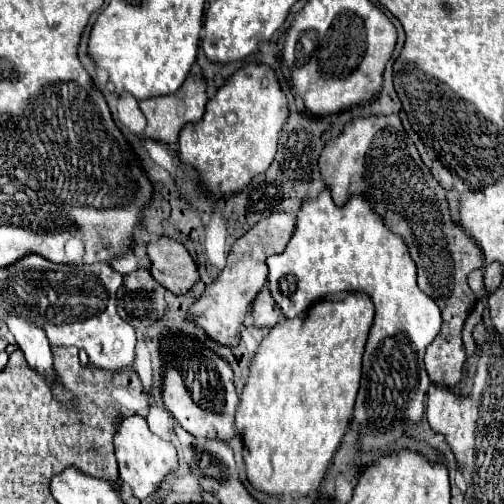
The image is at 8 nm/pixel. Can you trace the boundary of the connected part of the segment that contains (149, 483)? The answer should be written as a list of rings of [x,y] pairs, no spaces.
[[[134,415],[134,417],[122,419],[114,435],[114,447],[116,447],[118,467],[120,467],[120,479],[132,489],[132,495],[138,499],[150,497],[154,491],[158,491],[164,477],[178,469],[178,457],[176,457],[174,443],[164,441],[158,435],[154,435],[148,429],[148,423],[144,417]]]

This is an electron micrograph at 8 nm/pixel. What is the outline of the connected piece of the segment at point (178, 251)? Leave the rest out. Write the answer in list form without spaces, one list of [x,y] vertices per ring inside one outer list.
[[[162,237],[156,243],[148,243],[148,257],[152,261],[150,273],[154,279],[174,295],[188,293],[200,279],[198,265],[184,245],[176,243],[174,239]]]

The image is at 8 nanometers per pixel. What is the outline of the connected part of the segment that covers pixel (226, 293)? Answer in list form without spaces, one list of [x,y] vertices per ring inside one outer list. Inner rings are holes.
[[[272,213],[260,223],[256,223],[248,233],[244,233],[230,249],[228,263],[220,271],[220,275],[204,289],[200,299],[190,307],[186,319],[196,323],[208,339],[218,341],[220,345],[238,345],[240,341],[240,327],[246,319],[246,307],[256,299],[260,289],[266,283],[268,265],[266,257],[280,253],[292,237],[294,231],[294,215],[290,213]]]

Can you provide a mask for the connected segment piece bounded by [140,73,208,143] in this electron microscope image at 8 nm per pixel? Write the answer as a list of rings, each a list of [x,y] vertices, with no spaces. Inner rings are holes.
[[[190,73],[186,77],[186,83],[182,85],[182,91],[178,91],[178,95],[162,95],[162,99],[146,99],[146,101],[140,103],[140,109],[142,109],[142,113],[146,115],[146,121],[148,121],[144,137],[166,141],[166,143],[176,143],[178,133],[186,123],[202,119],[206,101],[208,101],[208,95],[206,95],[206,79],[204,79],[204,75],[202,73],[192,75]]]

